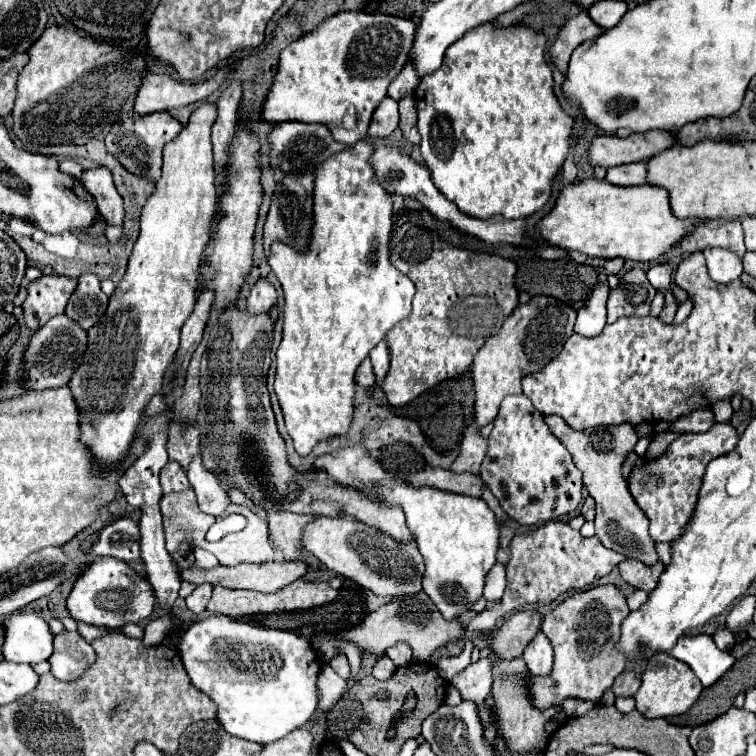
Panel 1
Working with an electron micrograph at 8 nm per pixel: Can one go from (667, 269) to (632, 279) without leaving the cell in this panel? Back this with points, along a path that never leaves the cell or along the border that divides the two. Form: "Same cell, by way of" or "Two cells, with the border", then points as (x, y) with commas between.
Two cells, with the border (646, 272), (649, 282), (651, 282), (653, 288), (655, 288), (655, 290), (658, 291)

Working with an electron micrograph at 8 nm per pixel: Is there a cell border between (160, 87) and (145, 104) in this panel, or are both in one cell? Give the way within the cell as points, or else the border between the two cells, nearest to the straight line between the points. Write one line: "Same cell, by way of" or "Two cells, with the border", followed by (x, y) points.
Same cell, by way of (147, 92)

